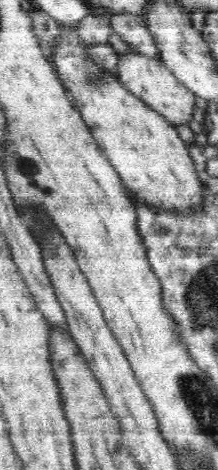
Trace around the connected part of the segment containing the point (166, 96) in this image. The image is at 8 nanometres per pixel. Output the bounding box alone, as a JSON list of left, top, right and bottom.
[119,49,195,126]

